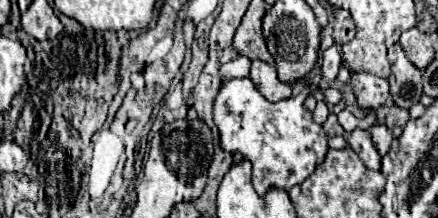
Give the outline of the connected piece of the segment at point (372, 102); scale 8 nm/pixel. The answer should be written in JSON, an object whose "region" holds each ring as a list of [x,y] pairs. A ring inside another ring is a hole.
{"region":[[[354,73],[350,87],[356,95],[360,109],[378,109],[390,97],[388,81],[370,73]]]}

